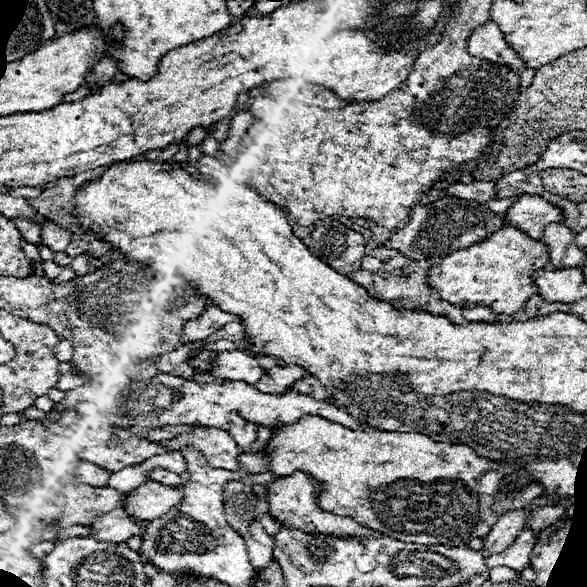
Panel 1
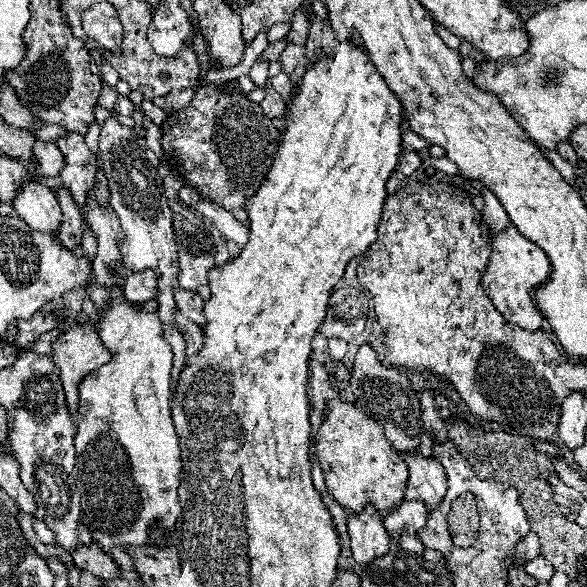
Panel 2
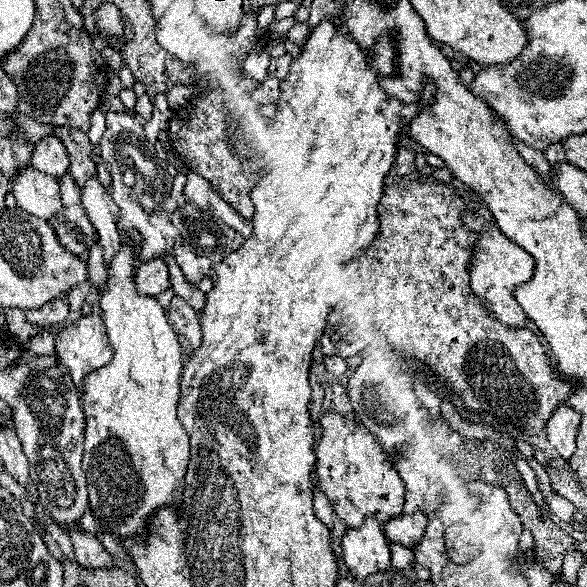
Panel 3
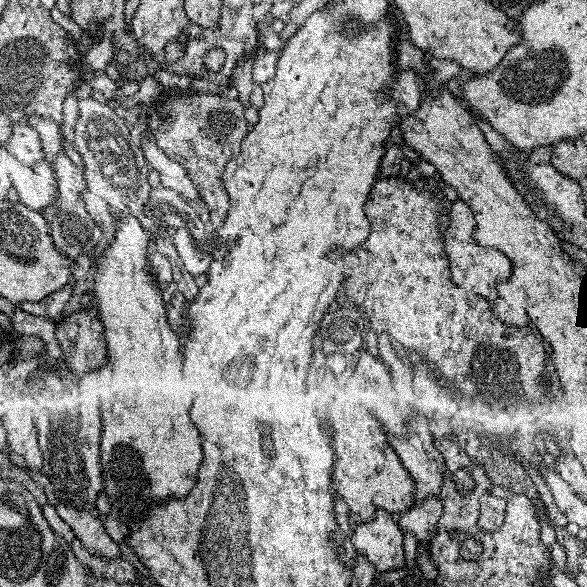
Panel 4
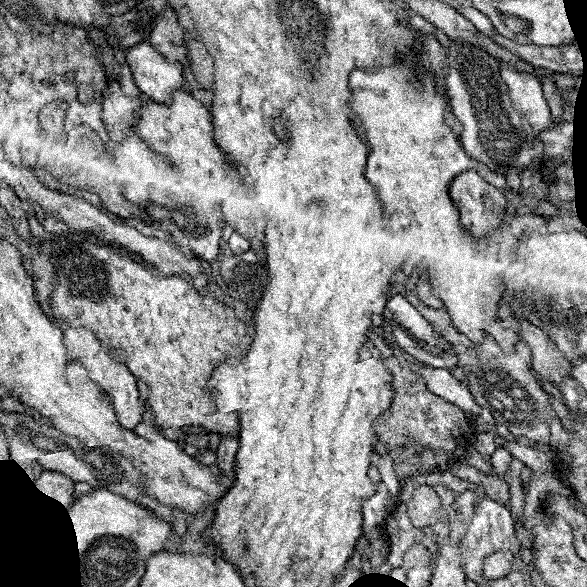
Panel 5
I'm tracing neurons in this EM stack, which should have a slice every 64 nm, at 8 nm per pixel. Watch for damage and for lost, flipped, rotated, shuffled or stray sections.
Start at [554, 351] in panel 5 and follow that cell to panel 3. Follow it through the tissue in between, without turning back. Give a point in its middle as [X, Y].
[103, 215]

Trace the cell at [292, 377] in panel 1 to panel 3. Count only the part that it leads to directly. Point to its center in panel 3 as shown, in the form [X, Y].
[196, 299]

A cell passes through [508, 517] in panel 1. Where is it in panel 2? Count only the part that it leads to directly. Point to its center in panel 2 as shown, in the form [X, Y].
[88, 558]

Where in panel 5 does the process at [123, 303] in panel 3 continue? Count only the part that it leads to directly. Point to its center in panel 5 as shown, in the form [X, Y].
[414, 155]

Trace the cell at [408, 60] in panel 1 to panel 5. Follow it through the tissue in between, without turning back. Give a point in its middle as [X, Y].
[112, 377]

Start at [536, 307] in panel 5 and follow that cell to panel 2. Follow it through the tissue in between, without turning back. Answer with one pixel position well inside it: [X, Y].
[70, 234]

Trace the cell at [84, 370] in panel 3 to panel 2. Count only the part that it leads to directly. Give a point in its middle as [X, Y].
[78, 352]

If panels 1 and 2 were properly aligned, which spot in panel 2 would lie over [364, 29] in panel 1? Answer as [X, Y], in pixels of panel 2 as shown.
[564, 280]

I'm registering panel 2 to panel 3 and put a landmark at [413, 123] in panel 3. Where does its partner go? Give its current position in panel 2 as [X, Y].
[421, 119]

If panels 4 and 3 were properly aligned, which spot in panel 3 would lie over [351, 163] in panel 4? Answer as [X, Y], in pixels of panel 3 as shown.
[366, 159]

